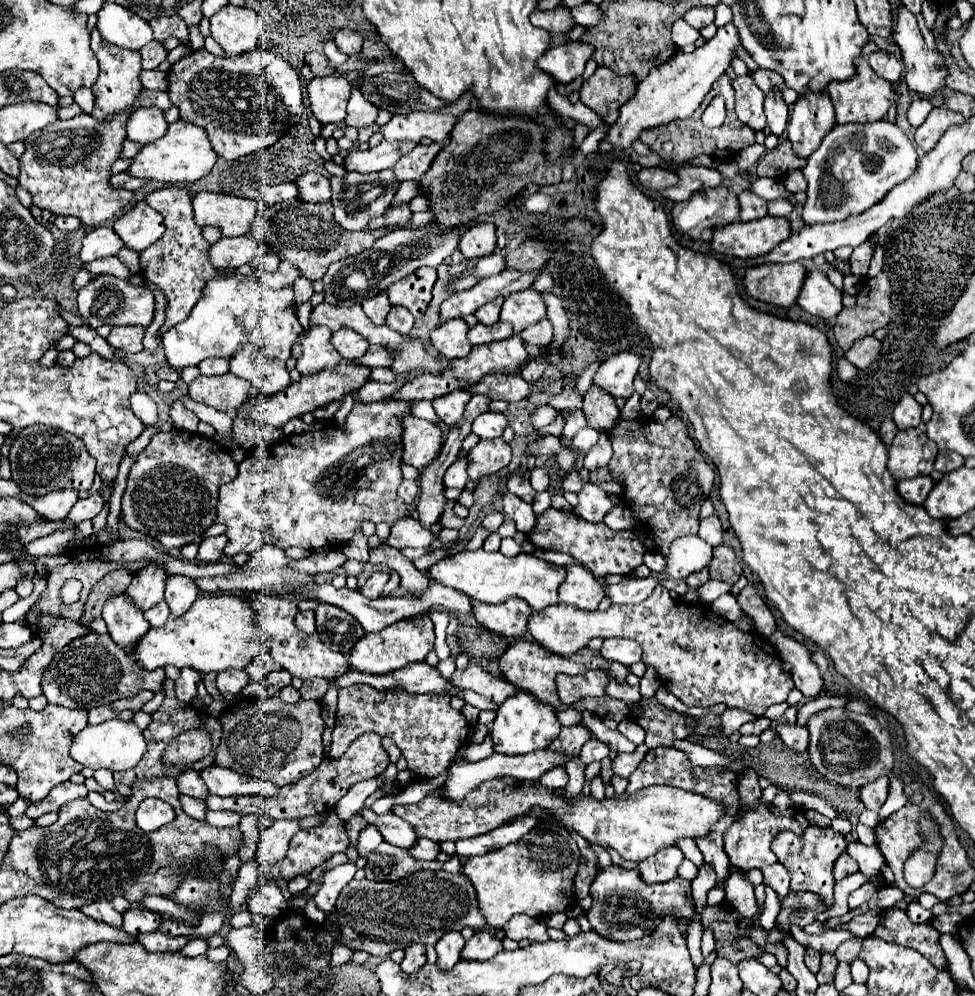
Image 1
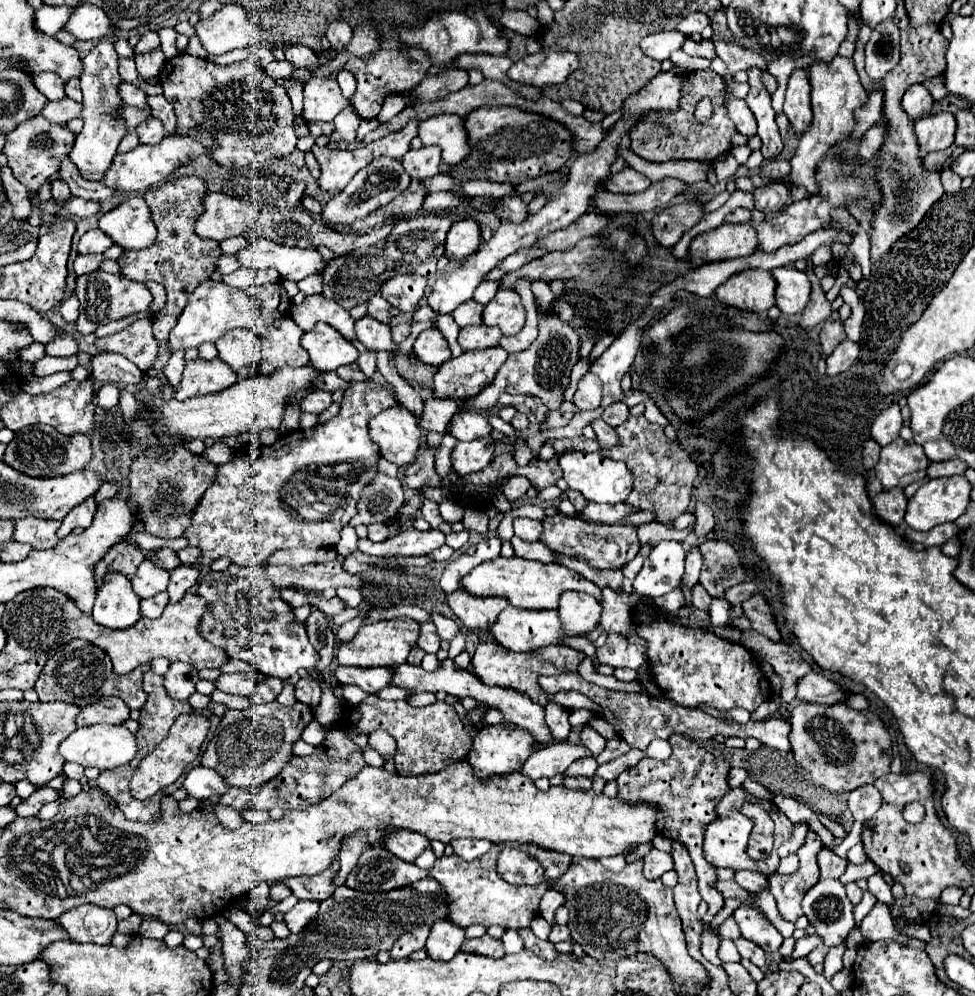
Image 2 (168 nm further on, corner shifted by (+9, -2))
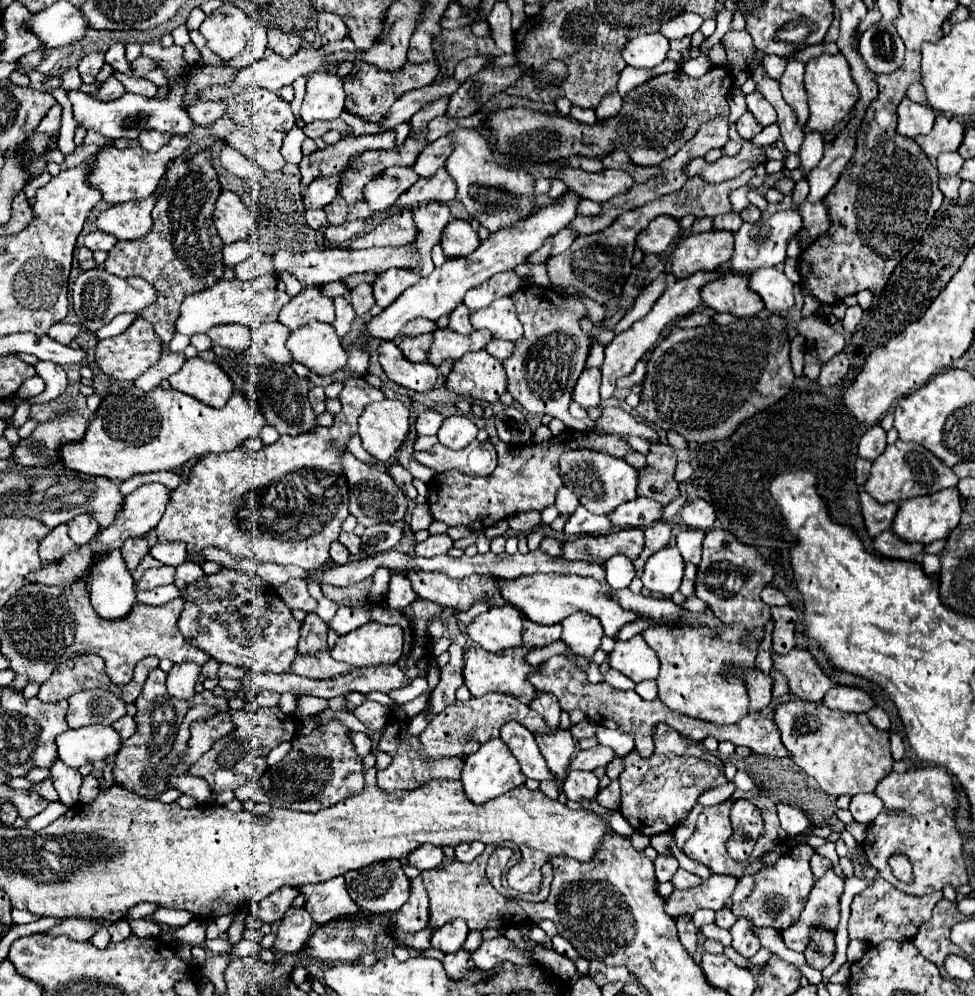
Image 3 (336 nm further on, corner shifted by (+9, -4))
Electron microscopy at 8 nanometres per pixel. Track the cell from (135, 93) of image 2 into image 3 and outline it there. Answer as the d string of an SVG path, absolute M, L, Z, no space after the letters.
M110 76L110 78L96 90L96 98L108 102L108 100L116 100L116 98L122 96L124 92L126 92L124 86L122 86L114 76Z

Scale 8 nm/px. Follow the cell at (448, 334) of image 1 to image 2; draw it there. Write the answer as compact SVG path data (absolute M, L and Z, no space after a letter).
M438 328L424 330L414 342L414 352L424 364L432 364L432 366L440 366L442 362L452 358L448 342Z

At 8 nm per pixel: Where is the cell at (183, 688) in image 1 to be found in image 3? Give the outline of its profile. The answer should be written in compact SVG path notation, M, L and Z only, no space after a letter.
M184 662L184 664L174 664L172 670L168 672L168 680L166 680L166 688L174 698L180 700L188 700L196 694L194 686L198 682L200 676L200 666L192 664L192 662Z

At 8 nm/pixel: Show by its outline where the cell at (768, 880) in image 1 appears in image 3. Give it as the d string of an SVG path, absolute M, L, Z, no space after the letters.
M712 874L708 880L704 880L698 886L692 886L686 890L674 890L666 898L664 910L674 920L676 916L692 916L698 908L720 910L732 896L734 886L736 886L736 878Z

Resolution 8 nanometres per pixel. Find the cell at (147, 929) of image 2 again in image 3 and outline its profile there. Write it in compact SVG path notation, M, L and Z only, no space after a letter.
M146 918L130 920L130 928L140 938L158 938L160 936L160 926L152 920L146 920Z

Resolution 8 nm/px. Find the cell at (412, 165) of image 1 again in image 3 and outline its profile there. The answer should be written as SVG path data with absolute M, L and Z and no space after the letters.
M438 138L436 142L430 142L418 156L416 164L412 166L418 176L432 176L438 168L442 168L448 160L448 156L452 154L452 140Z

